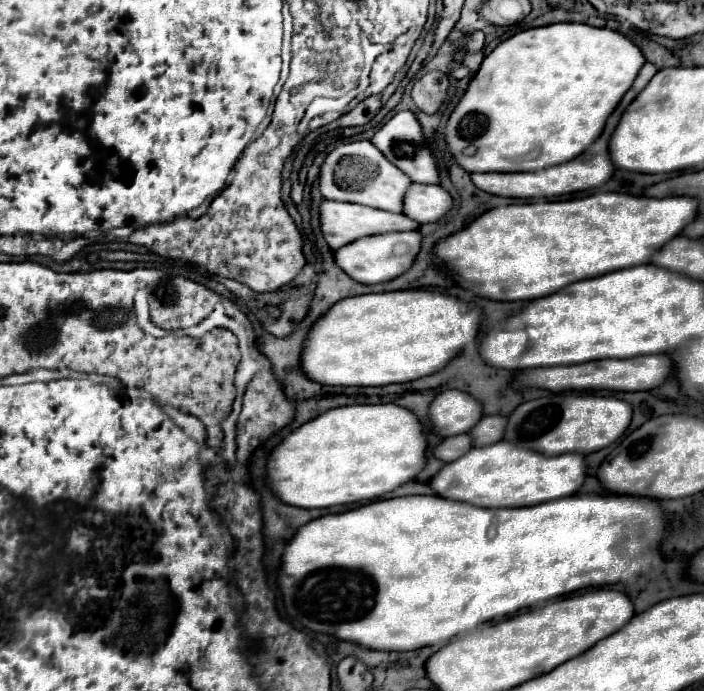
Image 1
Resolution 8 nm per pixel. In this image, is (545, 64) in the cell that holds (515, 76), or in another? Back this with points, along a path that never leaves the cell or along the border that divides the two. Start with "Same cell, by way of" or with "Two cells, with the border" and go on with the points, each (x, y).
Same cell, by way of (533, 74)

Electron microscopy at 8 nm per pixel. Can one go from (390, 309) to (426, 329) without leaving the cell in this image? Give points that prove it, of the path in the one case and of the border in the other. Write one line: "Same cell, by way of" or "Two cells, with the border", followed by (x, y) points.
Same cell, by way of (416, 323)

